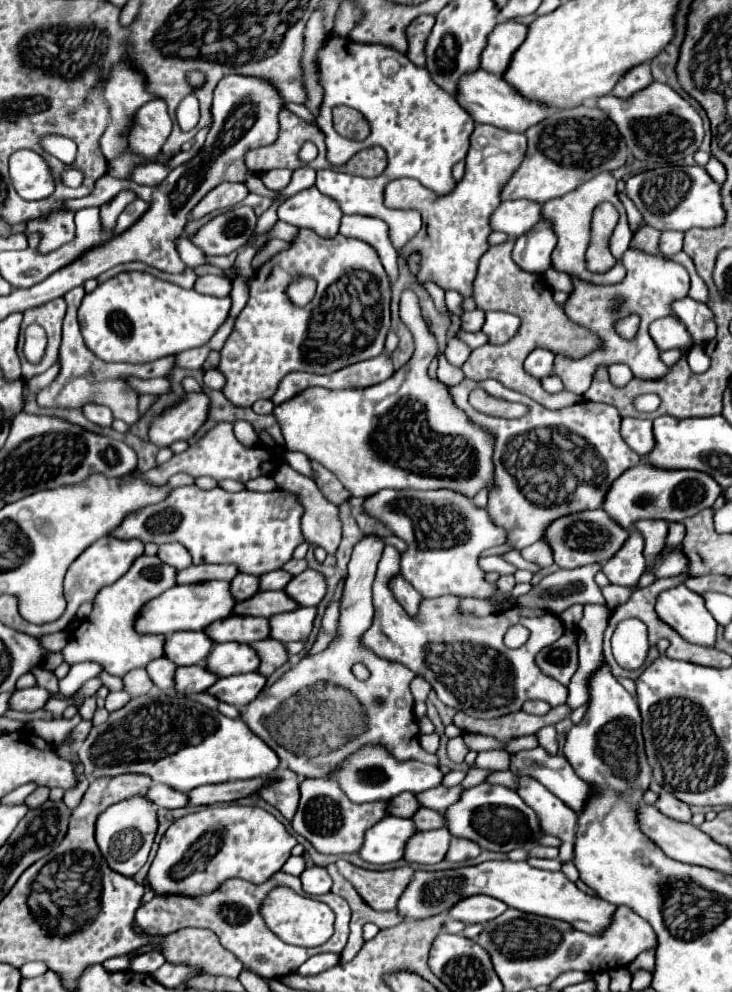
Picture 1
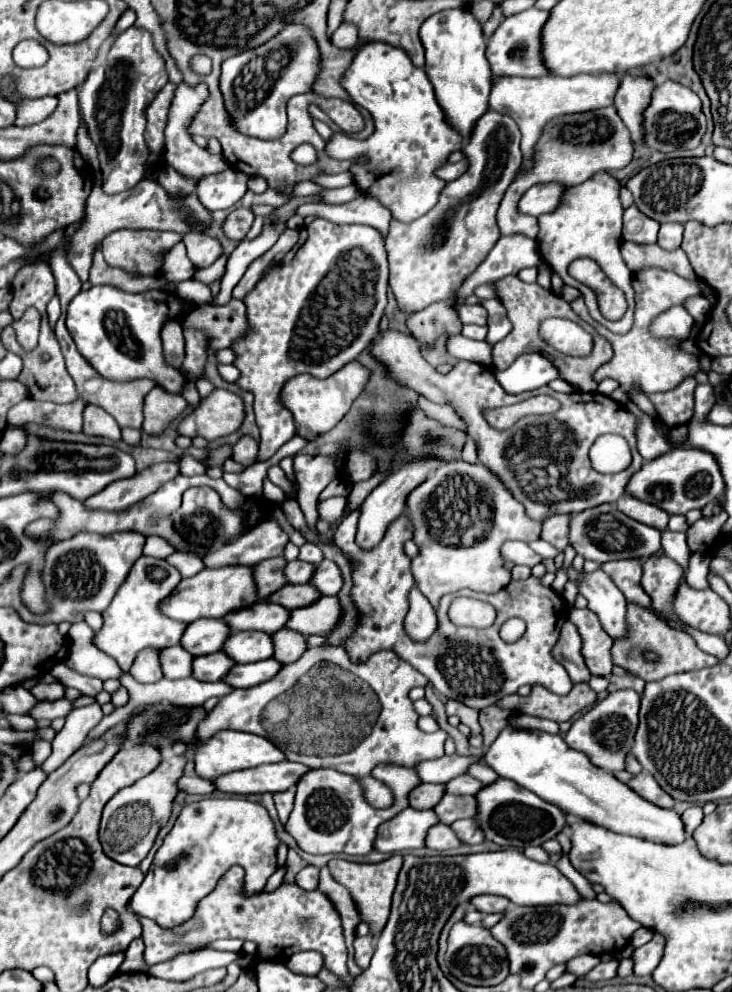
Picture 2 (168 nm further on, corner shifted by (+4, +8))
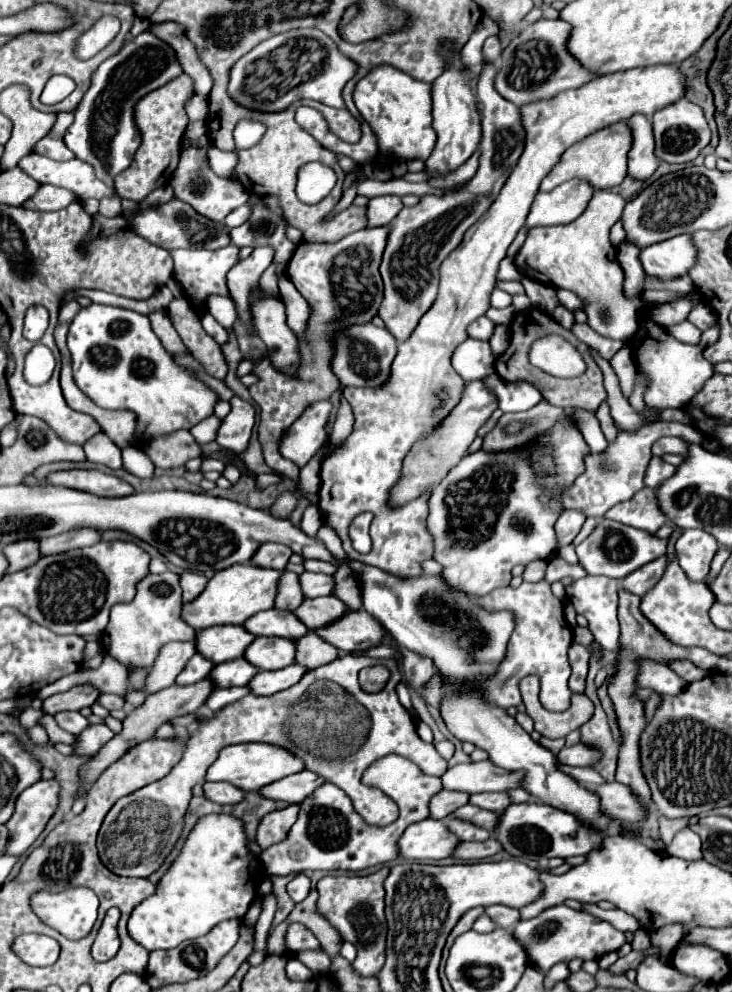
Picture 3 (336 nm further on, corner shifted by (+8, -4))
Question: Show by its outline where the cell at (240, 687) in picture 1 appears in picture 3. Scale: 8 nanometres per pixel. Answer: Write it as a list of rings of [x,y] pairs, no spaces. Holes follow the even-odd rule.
[[[295,663],[291,667],[277,669],[277,671],[259,671],[247,687],[253,695],[273,695],[287,687],[293,687],[303,677],[305,671],[307,671],[305,667],[299,667]]]

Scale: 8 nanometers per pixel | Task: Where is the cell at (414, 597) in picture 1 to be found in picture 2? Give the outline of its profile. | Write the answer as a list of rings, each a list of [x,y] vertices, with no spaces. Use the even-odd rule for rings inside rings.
[[[415,587],[409,595],[409,613],[405,617],[405,633],[415,643],[425,643],[437,627],[437,617],[433,607],[423,599],[423,593]]]

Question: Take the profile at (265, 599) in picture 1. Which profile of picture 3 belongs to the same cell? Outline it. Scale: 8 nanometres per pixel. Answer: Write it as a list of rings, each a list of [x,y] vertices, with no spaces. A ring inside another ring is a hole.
[[[319,597],[319,599],[305,599],[293,613],[301,619],[309,629],[319,629],[343,615],[347,607],[335,597]]]

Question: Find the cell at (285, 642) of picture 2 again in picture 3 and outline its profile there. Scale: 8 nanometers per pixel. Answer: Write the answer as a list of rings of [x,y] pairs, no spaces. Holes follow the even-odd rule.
[[[309,631],[303,639],[295,641],[295,663],[301,667],[313,669],[337,657],[339,657],[339,651],[335,651],[335,647],[331,647],[329,643],[313,635],[313,631]]]

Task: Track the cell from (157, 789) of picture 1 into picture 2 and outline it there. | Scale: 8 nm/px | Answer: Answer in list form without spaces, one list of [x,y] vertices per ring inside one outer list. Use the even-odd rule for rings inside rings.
[[[183,775],[179,779],[179,789],[181,791],[187,791],[187,793],[199,793],[199,795],[211,795],[215,791],[215,785],[213,781],[209,779],[203,779],[203,777],[189,777],[189,775]]]

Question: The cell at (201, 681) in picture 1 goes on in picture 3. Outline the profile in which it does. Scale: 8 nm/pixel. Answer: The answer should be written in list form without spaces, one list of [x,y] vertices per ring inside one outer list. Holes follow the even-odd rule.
[[[233,659],[215,665],[211,669],[211,675],[207,675],[207,679],[215,679],[215,689],[217,687],[229,689],[229,687],[247,685],[255,673],[257,669],[251,667],[251,663],[247,663],[245,659]]]

